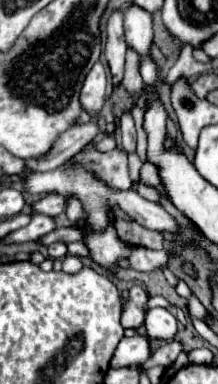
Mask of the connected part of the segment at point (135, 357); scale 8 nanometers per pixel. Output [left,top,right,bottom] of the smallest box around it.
[110,336,150,368]

